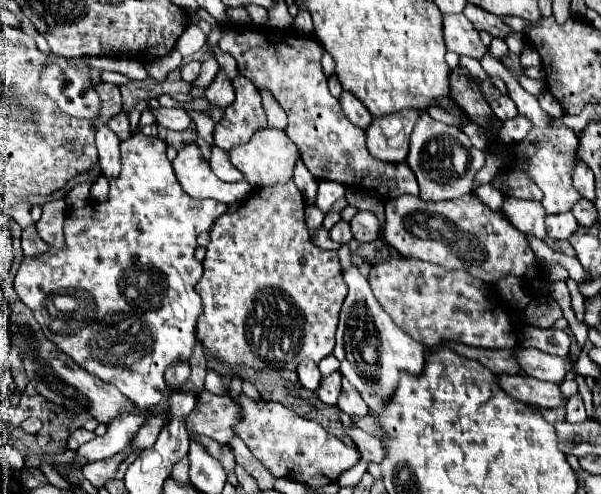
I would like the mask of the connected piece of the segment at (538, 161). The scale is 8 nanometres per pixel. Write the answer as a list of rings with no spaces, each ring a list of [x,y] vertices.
[[[486,54],[482,60],[480,60],[482,68],[490,74],[490,76],[498,76],[506,82],[506,88],[508,88],[508,96],[514,100],[514,104],[518,106],[518,112],[526,118],[530,118],[534,122],[534,128],[530,130],[530,134],[516,146],[518,152],[524,152],[528,154],[528,174],[532,176],[532,180],[538,184],[538,188],[544,192],[544,200],[542,200],[542,206],[546,210],[546,214],[562,214],[562,212],[568,212],[572,210],[572,206],[580,200],[580,194],[574,190],[572,182],[570,182],[570,172],[572,172],[572,166],[574,166],[574,150],[576,150],[576,134],[572,128],[552,128],[550,126],[550,116],[538,106],[538,100],[536,96],[528,94],[514,76],[510,76],[510,72],[498,62],[494,60],[490,54]]]

